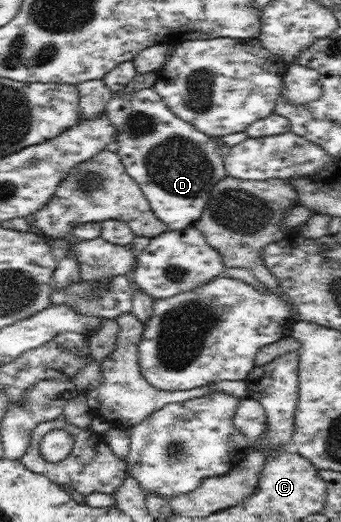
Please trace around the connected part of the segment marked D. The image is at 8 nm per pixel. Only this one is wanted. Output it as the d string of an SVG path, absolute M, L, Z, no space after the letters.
M152 87L114 94L105 107L117 133L115 152L140 186L154 215L170 230L184 230L200 219L212 188L227 175L220 140L198 131L165 104Z

